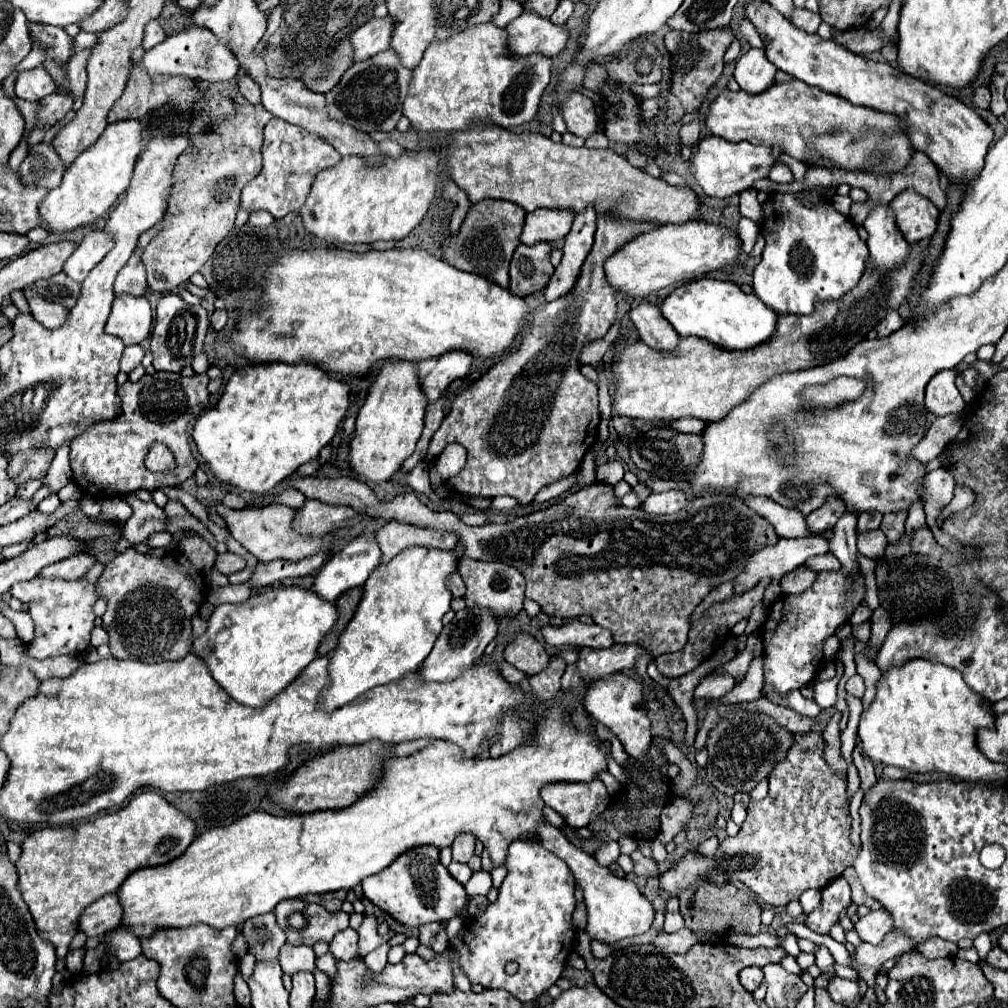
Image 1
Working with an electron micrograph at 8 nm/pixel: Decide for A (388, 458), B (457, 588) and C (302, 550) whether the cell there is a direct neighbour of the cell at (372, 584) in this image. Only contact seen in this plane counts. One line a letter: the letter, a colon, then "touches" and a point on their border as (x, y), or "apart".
A: apart
B: touches (446, 583)
C: apart

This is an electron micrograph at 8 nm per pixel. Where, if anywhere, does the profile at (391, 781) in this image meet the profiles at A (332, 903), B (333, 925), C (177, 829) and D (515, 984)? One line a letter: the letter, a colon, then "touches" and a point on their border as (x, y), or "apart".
A: touches (325, 892)
B: touches (283, 900)
C: touches (156, 865)
D: touches (560, 860)

